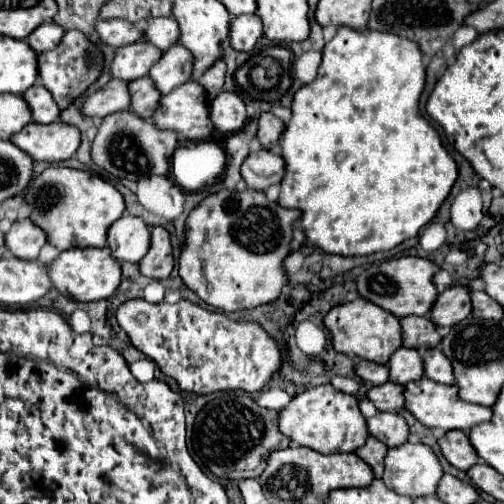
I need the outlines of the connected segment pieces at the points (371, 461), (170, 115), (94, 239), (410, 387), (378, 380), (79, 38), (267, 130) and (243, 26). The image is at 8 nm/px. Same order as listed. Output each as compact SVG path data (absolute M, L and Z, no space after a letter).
M369 437L365 447L359 447L355 453L373 469L375 477L381 477L383 475L383 459L387 455L387 445L385 443L379 443L379 439L375 437Z
M187 81L163 95L151 121L157 129L171 129L189 141L201 141L213 133L207 119L207 95L195 81Z
M47 167L33 177L23 191L23 203L31 207L31 223L43 229L47 243L61 251L71 247L105 247L107 229L125 211L123 195L111 183L95 173L69 167Z
M427 377L405 385L405 399L407 399L407 409L425 427L441 427L445 431L449 431L449 429L469 431L471 427L475 427L479 423L485 423L487 419L493 417L491 407L483 407L483 405L463 401L459 397L459 389L455 385L441 385L441 383L435 383L431 379L427 379Z
M359 361L355 365L355 373L365 385L371 385L371 387L383 385L389 381L389 367L379 365L379 363L371 363L371 361Z
M67 31L55 49L43 51L37 57L37 65L39 65L39 83L47 91L51 91L59 109L67 109L69 103L75 97L79 97L99 77L99 73L103 69L103 55L93 43L87 41L87 37L83 33Z
M261 113L259 129L257 129L257 141L261 143L263 149L267 149L267 151L277 149L281 131L283 131L283 121L279 121L273 113Z
M255 13L233 17L231 27L229 27L229 39L235 51L251 51L261 35L263 35L261 23Z

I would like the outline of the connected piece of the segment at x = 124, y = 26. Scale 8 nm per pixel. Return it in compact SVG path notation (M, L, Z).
M123 19L97 21L95 31L105 45L115 47L115 49L119 49L123 45L131 45L143 37L143 31L139 27L135 27L133 23L127 23Z

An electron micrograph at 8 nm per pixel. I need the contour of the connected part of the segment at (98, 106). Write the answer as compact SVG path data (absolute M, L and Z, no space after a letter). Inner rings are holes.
M109 81L81 103L81 113L85 117L105 117L125 109L129 109L127 83L119 81Z

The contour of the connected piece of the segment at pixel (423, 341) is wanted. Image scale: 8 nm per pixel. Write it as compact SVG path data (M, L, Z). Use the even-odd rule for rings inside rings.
M417 315L403 317L401 327L403 327L403 347L411 347L423 353L441 343L437 325L429 317L417 317Z

